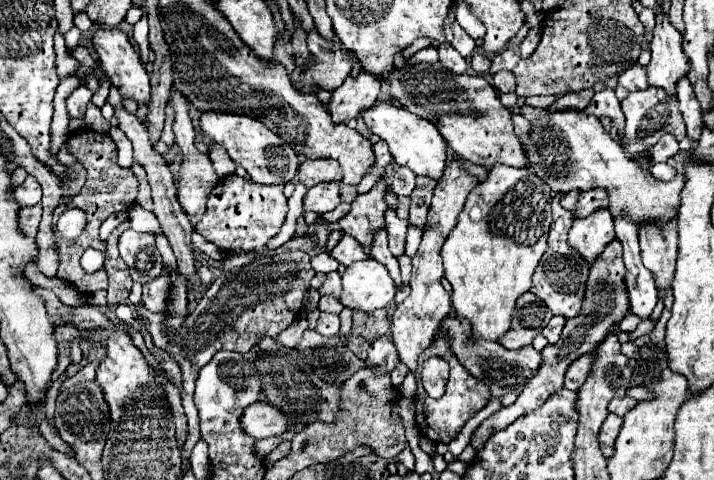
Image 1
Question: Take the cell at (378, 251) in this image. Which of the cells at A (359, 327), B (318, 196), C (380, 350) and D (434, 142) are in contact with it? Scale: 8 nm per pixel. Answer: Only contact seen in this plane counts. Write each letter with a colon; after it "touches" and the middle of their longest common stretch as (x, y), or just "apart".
A: apart
B: apart
C: apart
D: apart

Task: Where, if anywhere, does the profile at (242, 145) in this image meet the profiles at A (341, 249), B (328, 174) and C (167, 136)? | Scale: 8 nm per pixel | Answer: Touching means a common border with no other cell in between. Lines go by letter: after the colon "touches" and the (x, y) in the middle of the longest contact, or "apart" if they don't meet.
A: apart
B: touches (297, 171)
C: apart

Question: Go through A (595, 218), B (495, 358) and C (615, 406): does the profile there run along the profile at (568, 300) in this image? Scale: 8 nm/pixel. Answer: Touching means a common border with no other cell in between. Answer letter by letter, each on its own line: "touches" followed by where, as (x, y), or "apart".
A: touches (575, 247)
B: apart
C: apart

